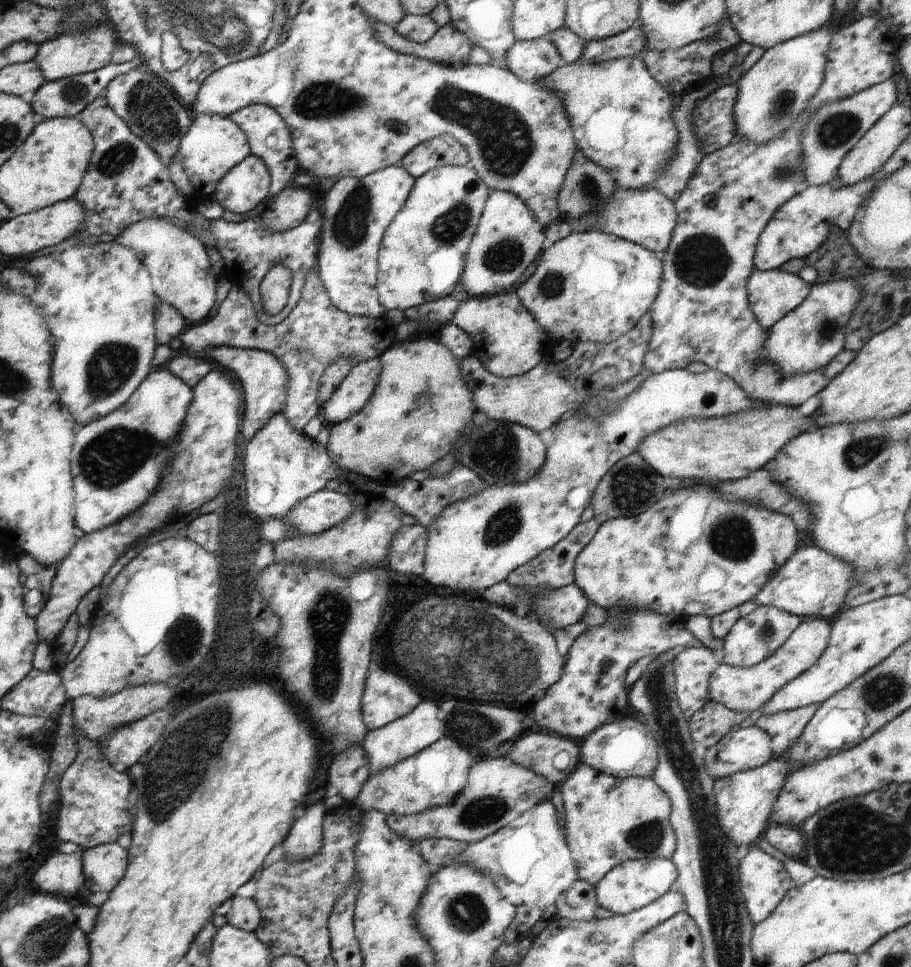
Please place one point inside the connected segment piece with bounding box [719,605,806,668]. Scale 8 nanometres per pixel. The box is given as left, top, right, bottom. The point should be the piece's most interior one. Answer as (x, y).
(753, 638)

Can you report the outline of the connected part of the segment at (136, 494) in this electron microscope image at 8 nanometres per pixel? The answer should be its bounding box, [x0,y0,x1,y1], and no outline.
[70,368,193,532]

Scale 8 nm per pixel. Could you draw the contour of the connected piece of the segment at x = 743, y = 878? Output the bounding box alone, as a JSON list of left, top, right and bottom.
[739,847,794,925]

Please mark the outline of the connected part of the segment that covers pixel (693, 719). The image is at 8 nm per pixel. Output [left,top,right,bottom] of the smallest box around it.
[688,700,748,748]

